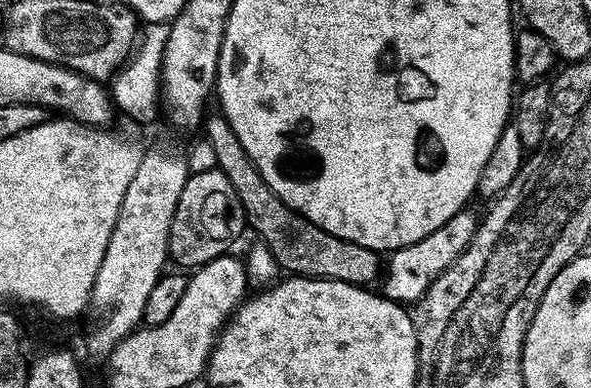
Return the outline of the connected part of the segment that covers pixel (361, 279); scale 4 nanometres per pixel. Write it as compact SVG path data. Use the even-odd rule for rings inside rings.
M221 115L208 116L205 121L205 137L213 143L217 168L226 175L229 183L233 183L233 191L237 191L237 199L241 199L243 216L249 229L253 229L260 240L273 251L273 259L277 259L280 270L292 277L316 277L317 279L333 279L344 281L350 285L371 287L381 277L381 257L369 247L361 247L361 243L349 243L349 239L337 239L337 235L329 235L321 227L317 227L309 219L305 219L296 209L291 209L265 183L261 171L249 159L245 147L241 147L241 139L233 135L233 127Z

